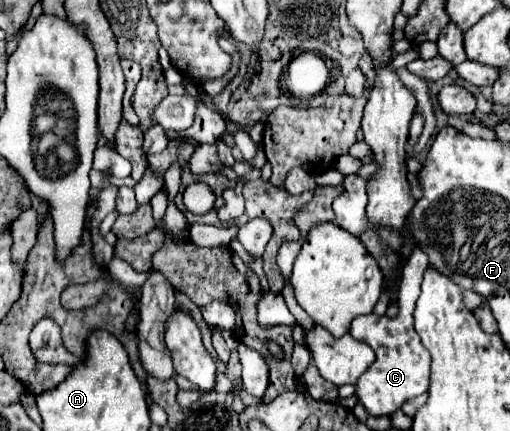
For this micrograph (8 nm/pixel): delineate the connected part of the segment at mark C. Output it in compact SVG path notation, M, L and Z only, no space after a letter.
M412 251L400 281L400 313L392 319L388 315L378 317L376 313L360 315L352 321L350 333L354 339L364 341L376 353L376 361L364 375L360 375L356 383L356 397L366 407L370 415L392 415L400 405L410 399L426 393L428 389L428 371L430 371L430 355L420 343L420 337L414 331L414 303L420 295L422 275L428 269L428 261L424 259L422 251Z

